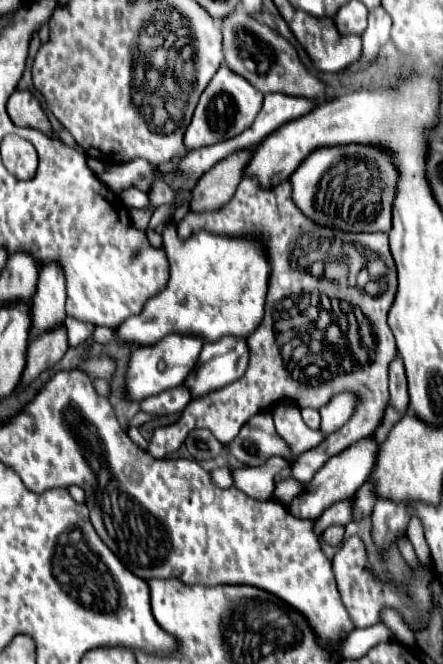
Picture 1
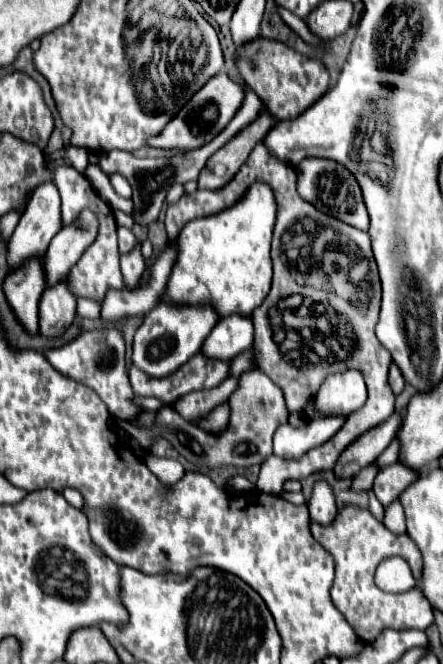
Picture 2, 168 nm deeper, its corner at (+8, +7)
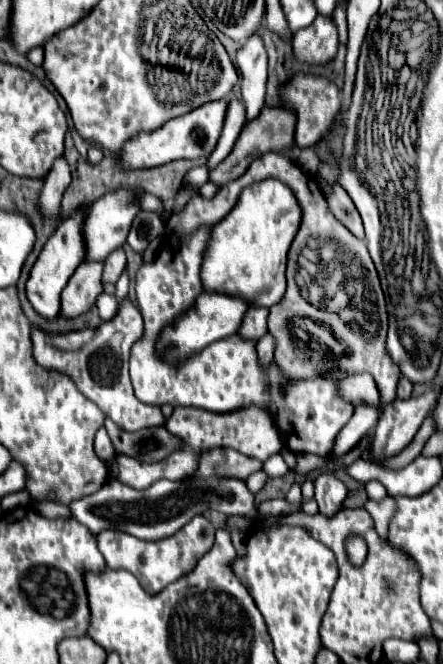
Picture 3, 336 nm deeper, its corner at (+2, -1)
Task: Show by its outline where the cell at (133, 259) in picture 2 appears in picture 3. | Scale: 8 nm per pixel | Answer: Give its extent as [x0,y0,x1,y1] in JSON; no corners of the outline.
[33,301,165,431]

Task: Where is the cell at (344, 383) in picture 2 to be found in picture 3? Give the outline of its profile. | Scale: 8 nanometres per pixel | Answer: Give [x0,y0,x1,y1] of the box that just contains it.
[339,373,379,405]

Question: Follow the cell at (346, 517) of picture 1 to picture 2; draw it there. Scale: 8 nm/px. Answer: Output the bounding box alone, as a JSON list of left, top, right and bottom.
[351,463,377,493]

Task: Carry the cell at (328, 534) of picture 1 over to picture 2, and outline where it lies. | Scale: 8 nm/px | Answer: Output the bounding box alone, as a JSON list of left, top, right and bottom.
[309,483,337,525]

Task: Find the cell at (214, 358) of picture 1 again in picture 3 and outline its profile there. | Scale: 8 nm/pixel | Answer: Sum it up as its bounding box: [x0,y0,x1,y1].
[239,305,269,339]

